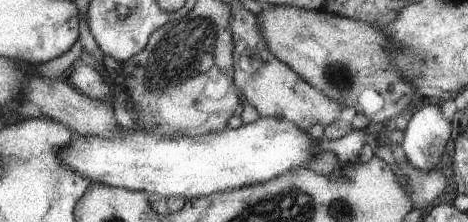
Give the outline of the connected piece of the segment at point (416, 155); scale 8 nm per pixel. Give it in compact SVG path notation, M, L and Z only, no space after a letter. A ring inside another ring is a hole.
M425 105L412 114L403 133L399 152L411 166L429 172L441 164L451 121L441 117L437 105Z

